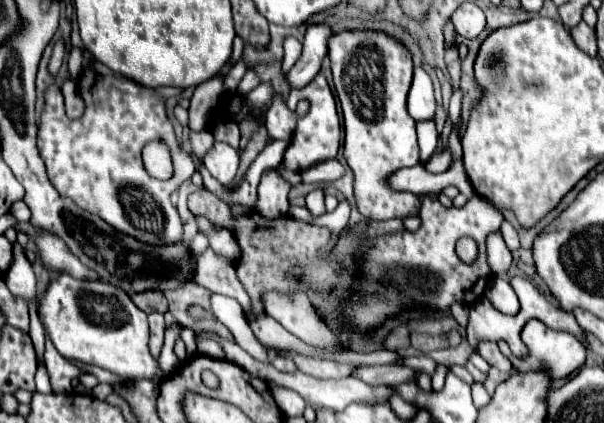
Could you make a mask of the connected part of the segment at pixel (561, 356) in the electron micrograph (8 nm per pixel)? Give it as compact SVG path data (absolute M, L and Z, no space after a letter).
M530 319L530 321L526 323L526 327L522 329L522 341L524 341L524 345L528 347L528 355L526 355L526 357L516 357L516 355L510 351L510 347L508 347L506 341L498 341L500 351L512 361L512 365L514 365L516 371L540 369L542 363L546 363L548 369L550 369L552 379L562 379L562 377L574 373L576 369L580 369L580 367L584 365L584 359L586 359L586 347L584 347L574 335L570 335L570 333L566 333L566 331L550 329L548 325L540 323L538 319Z

